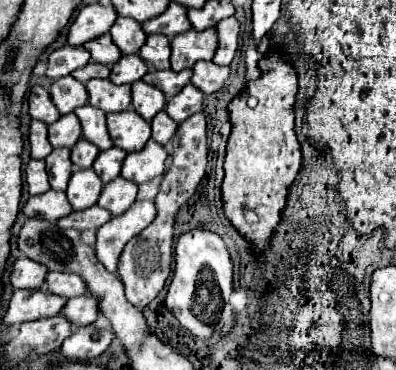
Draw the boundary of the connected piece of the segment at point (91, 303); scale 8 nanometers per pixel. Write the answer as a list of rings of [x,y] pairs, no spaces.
[[[79,296],[79,298],[71,298],[61,312],[71,324],[87,326],[95,322],[99,310],[97,310],[97,300],[93,296]]]

